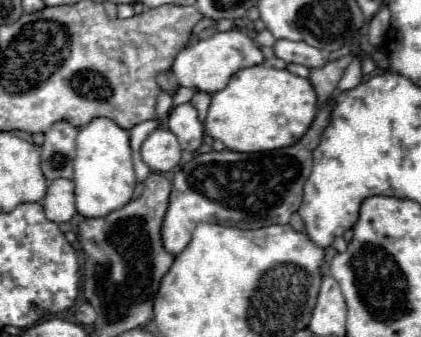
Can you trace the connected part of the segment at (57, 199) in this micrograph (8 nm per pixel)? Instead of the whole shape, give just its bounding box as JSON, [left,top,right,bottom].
[43,179,75,223]

